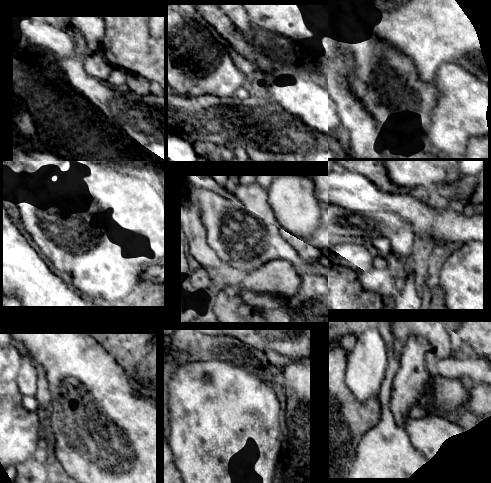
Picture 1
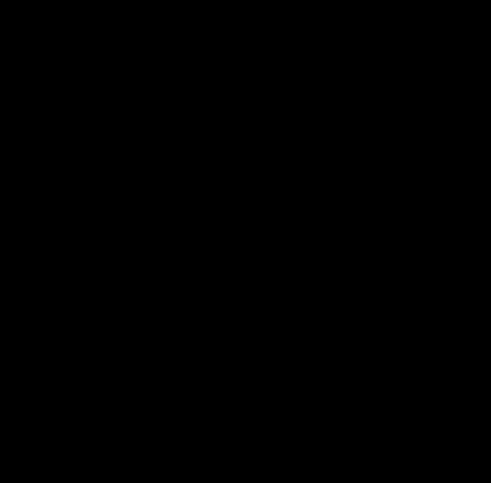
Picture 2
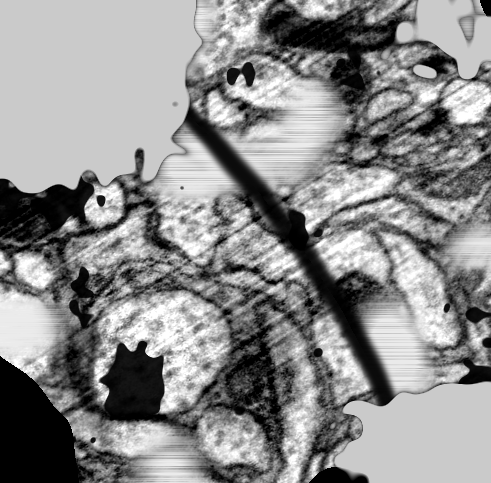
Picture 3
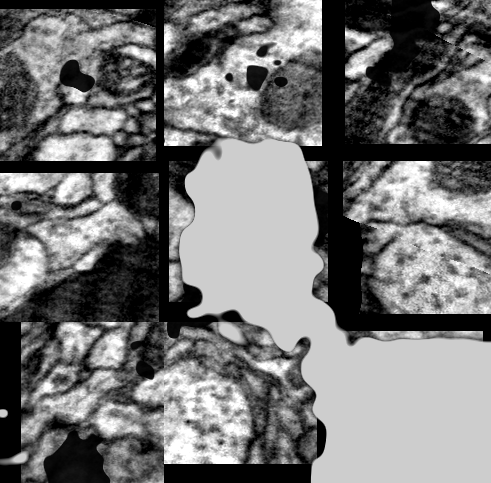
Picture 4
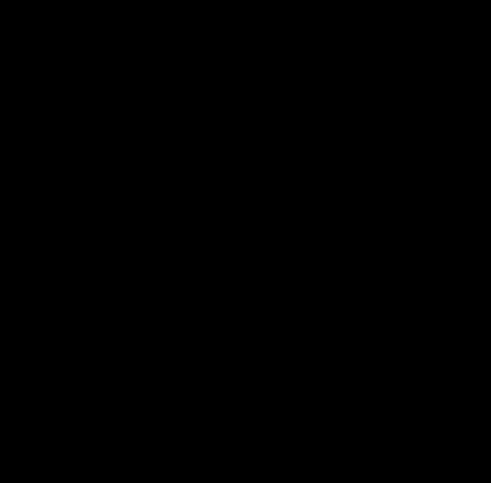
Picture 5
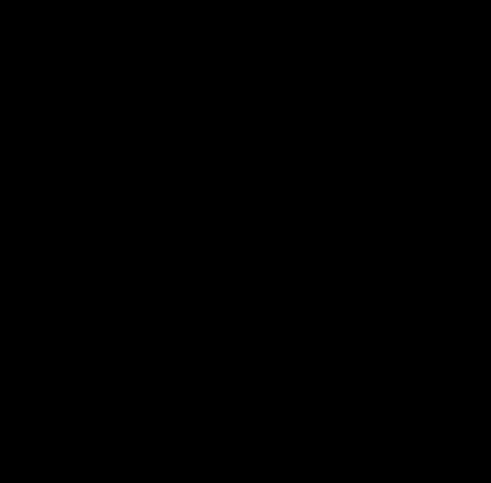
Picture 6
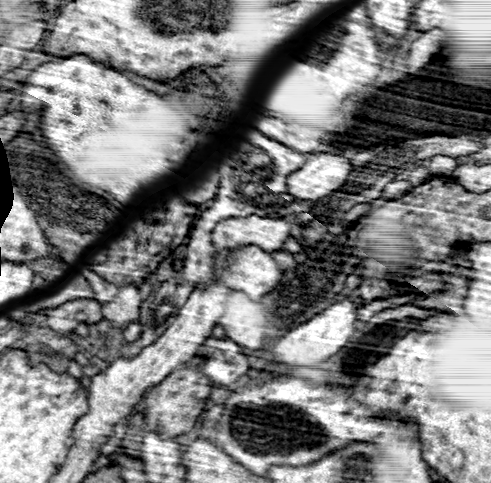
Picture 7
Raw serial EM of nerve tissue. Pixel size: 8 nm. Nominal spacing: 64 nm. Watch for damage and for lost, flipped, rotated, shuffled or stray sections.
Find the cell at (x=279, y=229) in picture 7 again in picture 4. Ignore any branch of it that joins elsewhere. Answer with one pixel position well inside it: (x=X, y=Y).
(x=100, y=122)

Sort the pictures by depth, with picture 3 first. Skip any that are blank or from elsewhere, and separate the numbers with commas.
3, 7, 1, 4

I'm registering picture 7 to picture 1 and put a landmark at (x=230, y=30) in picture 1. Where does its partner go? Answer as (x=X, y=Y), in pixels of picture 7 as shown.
(x=410, y=306)

